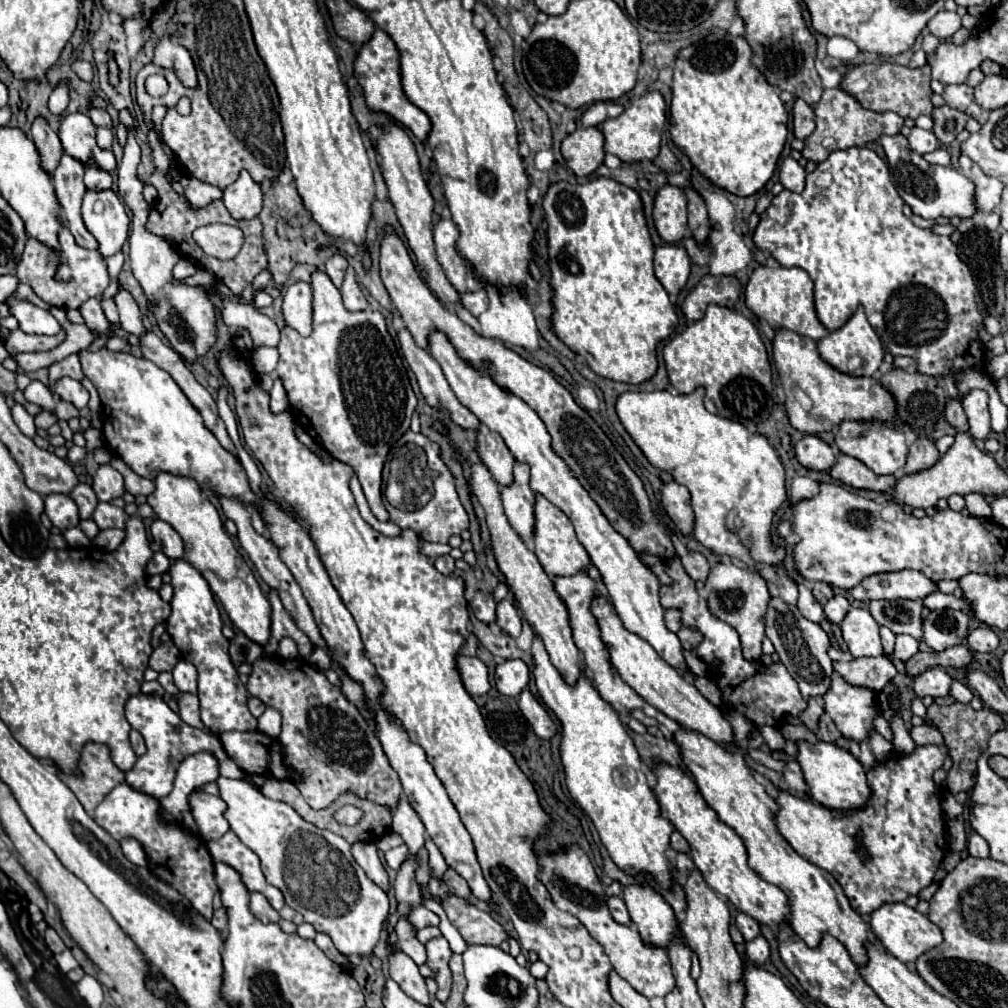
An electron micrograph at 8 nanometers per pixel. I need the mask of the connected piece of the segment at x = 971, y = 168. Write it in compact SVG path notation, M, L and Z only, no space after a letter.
M960 156L960 168L962 174L974 182L976 186L976 194L974 194L974 206L978 208L978 212L992 212L996 210L996 206L1000 204L1000 196L1002 196L1002 188L1004 184L992 176L986 176L978 164L974 164L968 156Z

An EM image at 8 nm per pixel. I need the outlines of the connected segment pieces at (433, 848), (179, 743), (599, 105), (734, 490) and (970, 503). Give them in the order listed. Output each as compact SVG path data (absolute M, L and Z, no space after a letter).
M428 839L424 846L429 854L430 875L432 878L441 879L449 866L446 864L439 848L431 839Z
M136 694L126 702L126 720L134 730L138 730L146 740L146 754L138 758L132 770L126 772L126 784L138 792L144 792L156 800L164 798L174 786L174 772L178 772L178 764L186 756L198 752L214 752L214 758L220 764L220 774L226 778L244 778L244 772L230 760L222 742L216 734L208 734L198 728L190 728L160 696L154 694Z
M594 102L580 118L580 126L598 126L608 118L616 118L620 116L624 110L622 104L618 102Z
M696 388L692 394L624 392L616 402L616 412L644 456L690 490L696 540L712 554L740 560L744 568L760 570L762 564L774 568L780 574L780 598L796 604L798 584L782 568L786 548L774 544L770 534L772 518L786 500L784 466L762 434L752 434L740 422L710 414L702 400L704 388Z
M972 492L972 494L966 496L966 512L970 512L972 516L980 516L980 518L990 518L992 516L988 500L978 492Z

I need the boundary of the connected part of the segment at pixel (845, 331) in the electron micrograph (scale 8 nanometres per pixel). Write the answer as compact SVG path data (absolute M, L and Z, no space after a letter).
M860 306L852 318L838 330L830 332L826 338L818 342L820 356L838 368L840 372L846 372L848 360L858 354L864 360L864 376L872 376L884 358L884 348L880 344L878 334L868 324L864 308Z

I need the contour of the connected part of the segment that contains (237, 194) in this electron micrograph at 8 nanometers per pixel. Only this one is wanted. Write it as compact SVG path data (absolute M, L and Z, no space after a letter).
M242 170L238 180L230 186L224 188L224 204L230 210L230 214L240 220L240 218L254 218L258 216L262 208L262 190L260 184L254 182L250 172Z

